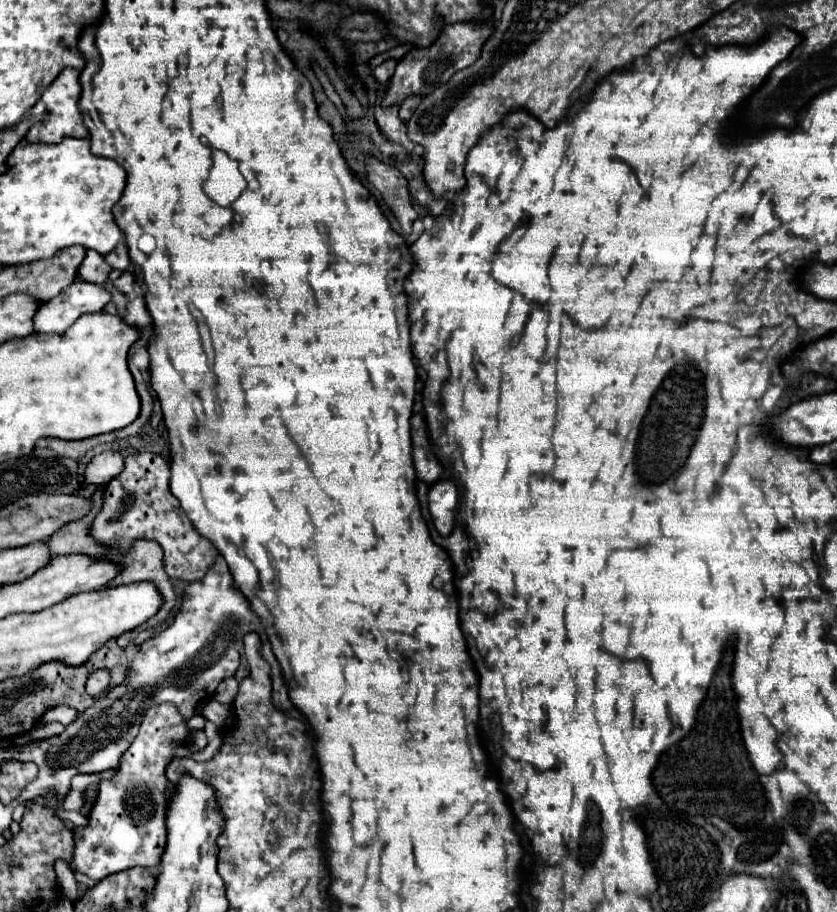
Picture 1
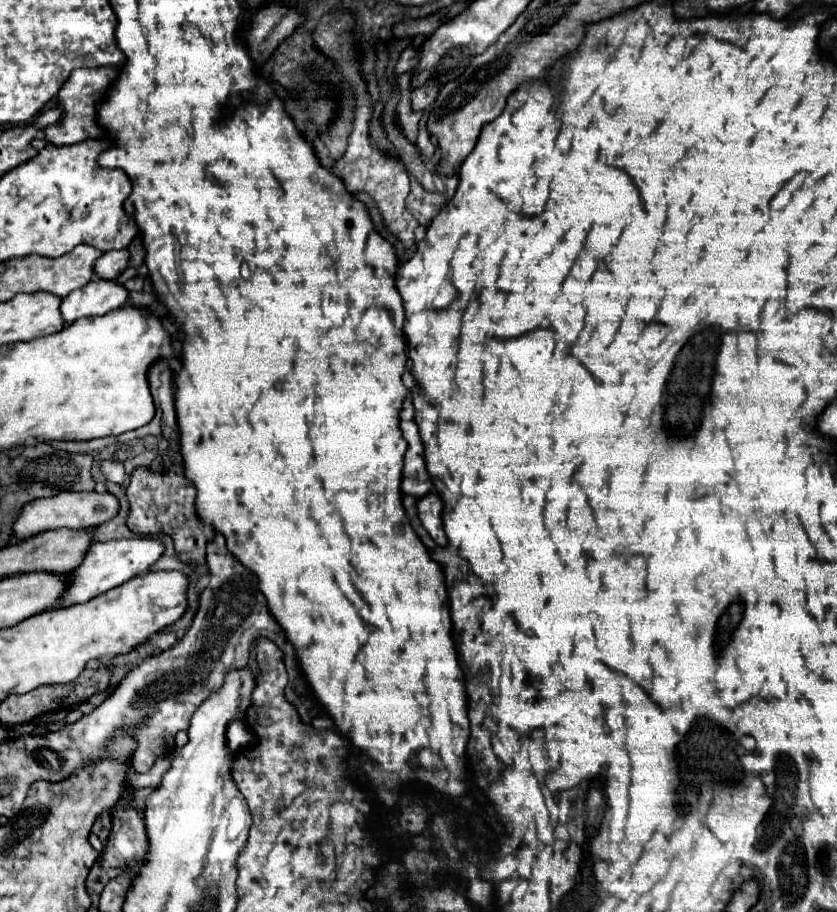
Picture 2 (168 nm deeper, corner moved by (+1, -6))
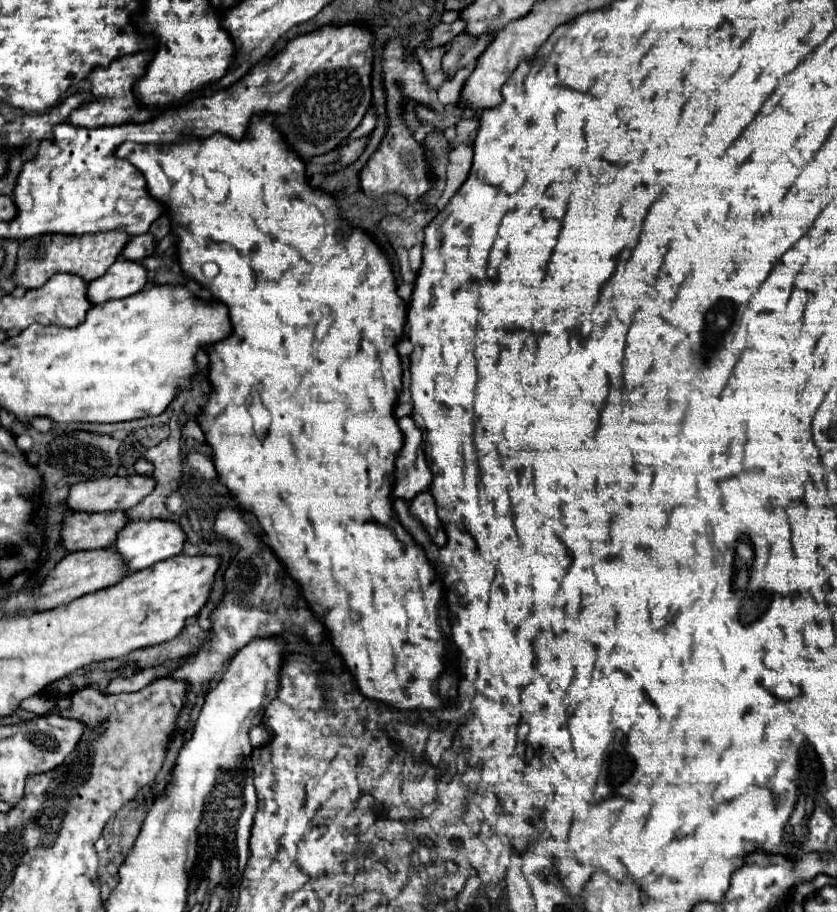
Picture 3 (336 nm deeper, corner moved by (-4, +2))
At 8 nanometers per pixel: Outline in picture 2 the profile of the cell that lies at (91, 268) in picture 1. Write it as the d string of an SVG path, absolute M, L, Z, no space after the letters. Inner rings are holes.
M127 249L107 251L103 257L97 259L95 273L101 279L117 279L119 273L123 273L127 269L127 261L129 261L129 251Z

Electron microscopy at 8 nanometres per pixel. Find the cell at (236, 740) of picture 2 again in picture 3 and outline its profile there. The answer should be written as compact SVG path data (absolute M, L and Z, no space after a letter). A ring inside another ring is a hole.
M252 727L250 729L250 743L252 743L252 747L260 747L262 743L266 743L268 741L268 737L270 737L270 733L264 729L264 727Z

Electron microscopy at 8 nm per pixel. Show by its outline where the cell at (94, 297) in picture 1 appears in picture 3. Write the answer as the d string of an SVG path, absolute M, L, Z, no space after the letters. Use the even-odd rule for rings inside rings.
M118 259L106 275L94 279L94 283L88 283L86 297L92 305L106 303L110 299L122 299L128 295L138 293L146 283L146 269L140 263L128 263L124 259Z

